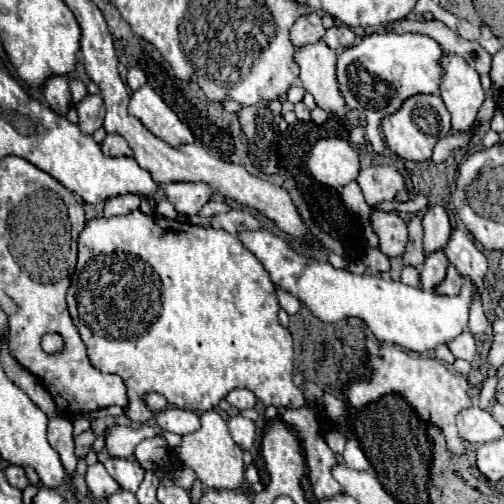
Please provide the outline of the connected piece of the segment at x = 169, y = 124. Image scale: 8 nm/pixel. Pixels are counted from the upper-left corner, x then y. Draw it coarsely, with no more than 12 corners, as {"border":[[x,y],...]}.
{"border":[[151,86],[131,94],[129,114],[171,146],[195,142]]}

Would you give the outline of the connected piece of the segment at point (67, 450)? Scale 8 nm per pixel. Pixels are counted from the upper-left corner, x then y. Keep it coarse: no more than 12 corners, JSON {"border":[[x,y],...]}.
{"border":[[51,418],[47,440],[71,476],[77,466],[73,454],[73,424],[67,418]]}

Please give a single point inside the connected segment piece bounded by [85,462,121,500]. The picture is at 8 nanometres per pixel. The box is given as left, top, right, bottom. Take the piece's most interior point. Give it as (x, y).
(101, 485)

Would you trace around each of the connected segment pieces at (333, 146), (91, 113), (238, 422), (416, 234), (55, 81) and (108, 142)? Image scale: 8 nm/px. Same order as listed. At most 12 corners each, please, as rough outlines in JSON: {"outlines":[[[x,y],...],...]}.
{"outlines":[[[347,140],[313,146],[309,170],[339,190],[359,176],[359,154]],[[87,94],[75,110],[79,128],[93,134],[103,126],[105,106],[99,94]],[[239,414],[229,418],[229,432],[243,450],[255,440],[253,420]],[[421,218],[409,222],[405,266],[419,266],[423,256]],[[49,76],[43,94],[65,116],[71,96],[65,76]],[[107,134],[101,144],[105,156],[131,156],[119,134]]]}

